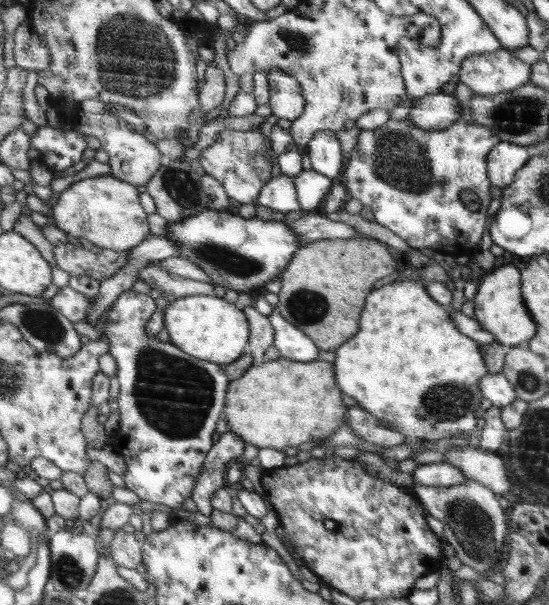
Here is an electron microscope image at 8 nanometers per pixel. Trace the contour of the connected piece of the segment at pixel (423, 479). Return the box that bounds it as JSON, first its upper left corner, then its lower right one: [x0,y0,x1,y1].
[412,463,468,486]

